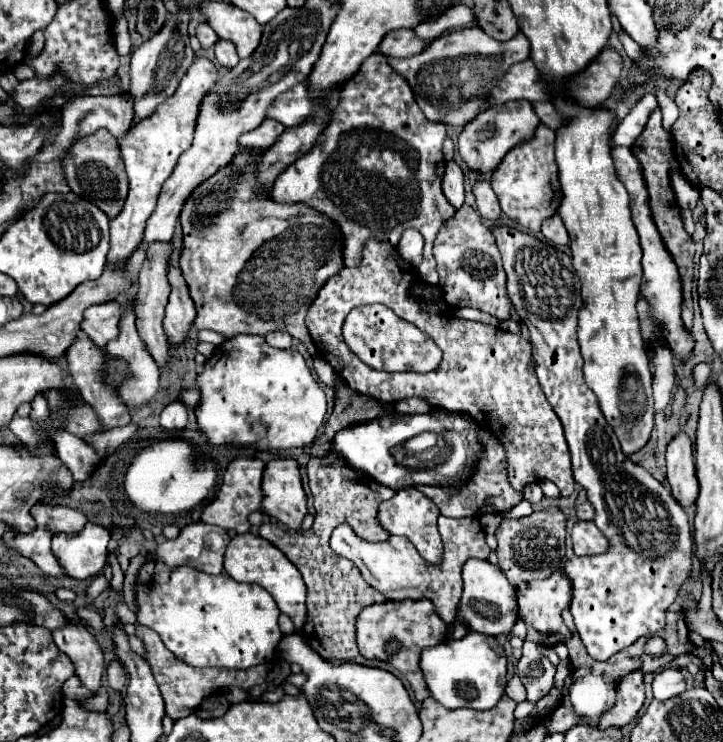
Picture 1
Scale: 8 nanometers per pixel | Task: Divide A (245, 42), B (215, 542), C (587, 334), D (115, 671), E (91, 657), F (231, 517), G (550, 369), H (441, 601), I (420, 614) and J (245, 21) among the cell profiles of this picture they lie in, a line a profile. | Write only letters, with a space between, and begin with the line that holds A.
A J
B
C
D
E
F
G
H
I

